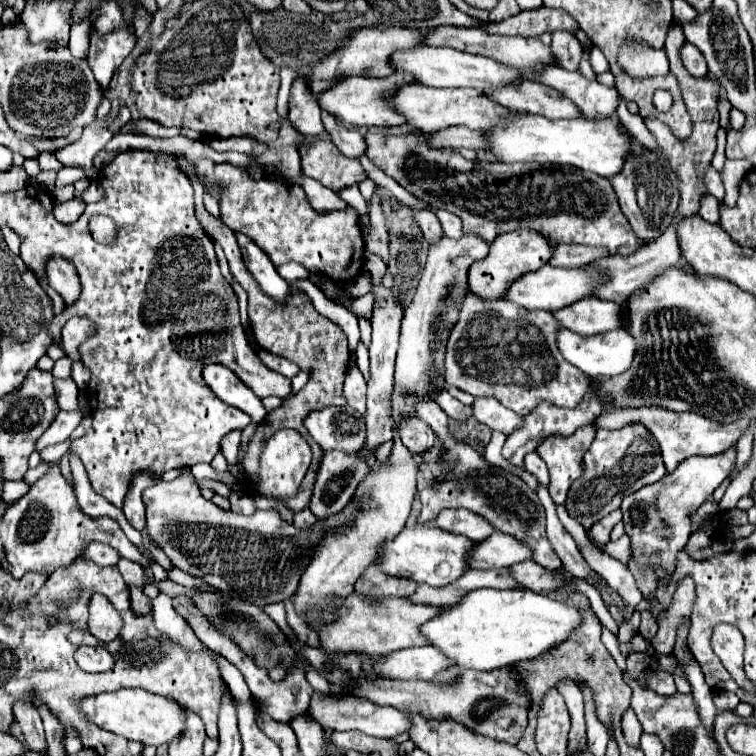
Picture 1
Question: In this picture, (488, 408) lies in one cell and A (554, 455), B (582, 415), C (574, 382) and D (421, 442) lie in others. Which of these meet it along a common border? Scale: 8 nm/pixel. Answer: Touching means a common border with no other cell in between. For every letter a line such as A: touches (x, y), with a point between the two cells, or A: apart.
A: apart
B: touches (517, 429)
C: touches (501, 403)
D: apart

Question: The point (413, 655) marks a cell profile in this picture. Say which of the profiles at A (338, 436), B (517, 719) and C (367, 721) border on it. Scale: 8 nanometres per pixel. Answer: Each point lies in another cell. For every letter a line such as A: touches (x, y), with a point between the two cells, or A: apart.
A: apart
B: touches (404, 679)
C: apart

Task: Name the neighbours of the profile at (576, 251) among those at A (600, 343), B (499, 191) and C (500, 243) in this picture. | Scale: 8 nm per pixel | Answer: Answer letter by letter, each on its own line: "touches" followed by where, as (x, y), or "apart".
A: apart
B: touches (585, 244)
C: touches (553, 253)

